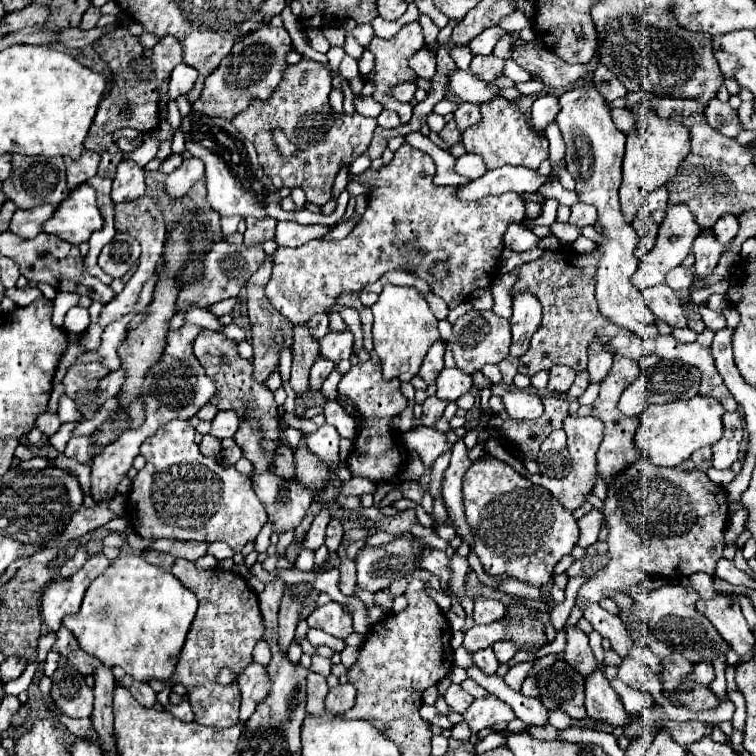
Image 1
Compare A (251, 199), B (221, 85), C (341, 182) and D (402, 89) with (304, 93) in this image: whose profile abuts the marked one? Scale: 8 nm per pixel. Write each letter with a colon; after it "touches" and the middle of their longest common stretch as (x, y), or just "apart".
A: touches (256, 152)
B: touches (260, 98)
C: touches (335, 176)
D: apart

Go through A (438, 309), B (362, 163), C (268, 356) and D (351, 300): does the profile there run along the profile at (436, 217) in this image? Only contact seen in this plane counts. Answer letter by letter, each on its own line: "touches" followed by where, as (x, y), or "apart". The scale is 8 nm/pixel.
A: touches (442, 298)
B: touches (360, 173)
C: touches (270, 301)
D: touches (343, 292)

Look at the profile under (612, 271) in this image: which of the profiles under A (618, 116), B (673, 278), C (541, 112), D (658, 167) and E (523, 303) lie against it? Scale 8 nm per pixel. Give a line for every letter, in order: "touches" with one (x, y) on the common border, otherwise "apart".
A: touches (614, 123)
B: apart
C: touches (560, 108)
D: touches (620, 184)
E: apart

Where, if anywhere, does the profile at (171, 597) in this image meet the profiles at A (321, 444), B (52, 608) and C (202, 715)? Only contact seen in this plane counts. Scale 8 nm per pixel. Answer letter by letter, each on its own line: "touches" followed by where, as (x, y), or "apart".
A: apart
B: touches (84, 595)
C: touches (191, 622)

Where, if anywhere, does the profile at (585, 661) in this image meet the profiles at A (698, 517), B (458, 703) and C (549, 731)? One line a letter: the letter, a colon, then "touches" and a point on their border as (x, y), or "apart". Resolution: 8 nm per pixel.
A: touches (566, 635)
B: apart
C: apart

